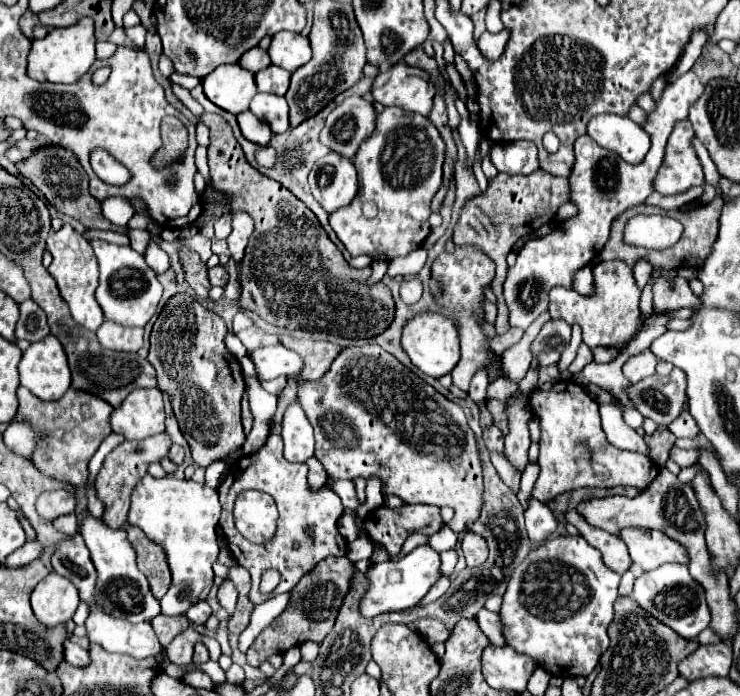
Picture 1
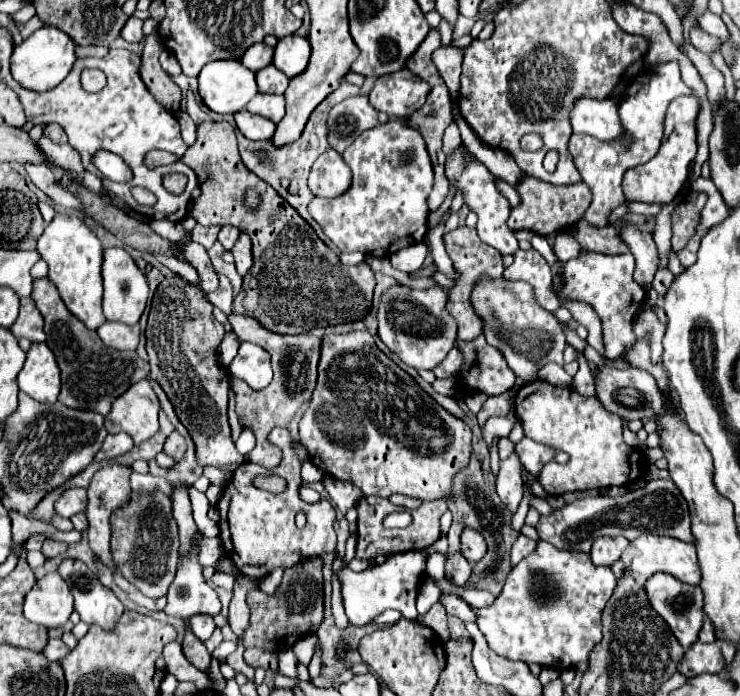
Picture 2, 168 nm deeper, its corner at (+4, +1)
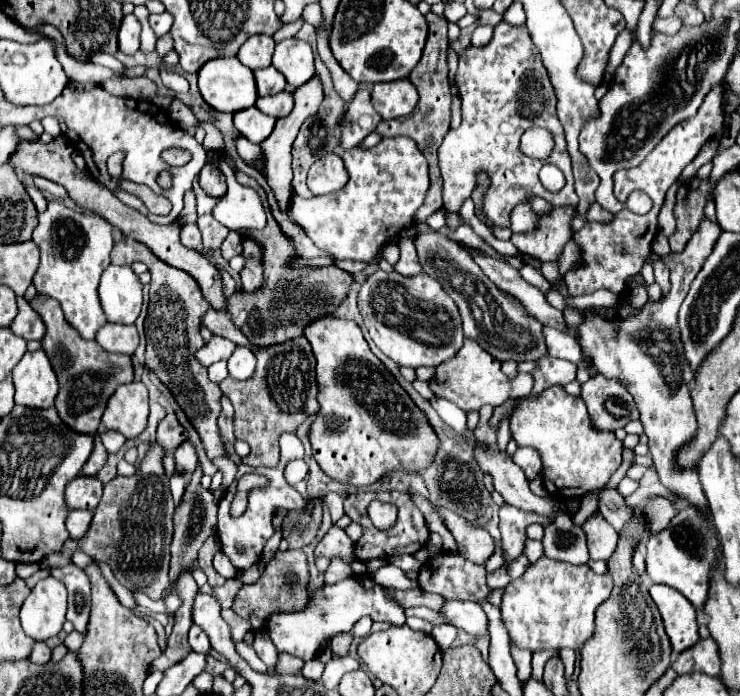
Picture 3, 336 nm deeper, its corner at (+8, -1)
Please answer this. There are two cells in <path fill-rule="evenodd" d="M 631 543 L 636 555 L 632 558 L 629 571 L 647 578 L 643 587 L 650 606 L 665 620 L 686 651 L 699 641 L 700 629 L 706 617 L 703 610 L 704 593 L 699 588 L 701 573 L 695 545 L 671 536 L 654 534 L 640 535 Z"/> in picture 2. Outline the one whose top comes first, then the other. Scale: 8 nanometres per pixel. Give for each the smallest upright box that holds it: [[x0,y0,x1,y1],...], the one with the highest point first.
[[629,534,701,585],[643,572,706,651]]

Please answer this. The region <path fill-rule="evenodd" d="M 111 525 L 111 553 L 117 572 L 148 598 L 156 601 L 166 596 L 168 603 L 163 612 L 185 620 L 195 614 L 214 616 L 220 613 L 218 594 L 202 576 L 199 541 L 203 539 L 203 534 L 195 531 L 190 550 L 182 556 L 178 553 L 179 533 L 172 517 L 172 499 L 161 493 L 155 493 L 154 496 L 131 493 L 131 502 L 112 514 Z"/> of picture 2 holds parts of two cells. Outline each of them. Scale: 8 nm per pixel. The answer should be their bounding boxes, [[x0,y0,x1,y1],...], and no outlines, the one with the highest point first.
[[111,493,180,601],[163,531,221,620]]

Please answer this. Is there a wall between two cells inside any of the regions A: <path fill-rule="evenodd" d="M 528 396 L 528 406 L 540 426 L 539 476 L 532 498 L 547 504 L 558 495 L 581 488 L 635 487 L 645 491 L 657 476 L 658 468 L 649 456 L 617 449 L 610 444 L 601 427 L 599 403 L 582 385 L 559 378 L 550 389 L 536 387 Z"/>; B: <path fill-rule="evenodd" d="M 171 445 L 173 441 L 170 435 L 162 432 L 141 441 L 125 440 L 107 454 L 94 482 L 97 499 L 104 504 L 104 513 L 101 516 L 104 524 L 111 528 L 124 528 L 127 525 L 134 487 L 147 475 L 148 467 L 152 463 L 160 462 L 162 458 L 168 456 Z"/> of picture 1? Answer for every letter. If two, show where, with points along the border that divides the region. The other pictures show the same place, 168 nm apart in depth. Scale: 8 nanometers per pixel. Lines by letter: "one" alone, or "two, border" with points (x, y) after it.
A: one
B: one

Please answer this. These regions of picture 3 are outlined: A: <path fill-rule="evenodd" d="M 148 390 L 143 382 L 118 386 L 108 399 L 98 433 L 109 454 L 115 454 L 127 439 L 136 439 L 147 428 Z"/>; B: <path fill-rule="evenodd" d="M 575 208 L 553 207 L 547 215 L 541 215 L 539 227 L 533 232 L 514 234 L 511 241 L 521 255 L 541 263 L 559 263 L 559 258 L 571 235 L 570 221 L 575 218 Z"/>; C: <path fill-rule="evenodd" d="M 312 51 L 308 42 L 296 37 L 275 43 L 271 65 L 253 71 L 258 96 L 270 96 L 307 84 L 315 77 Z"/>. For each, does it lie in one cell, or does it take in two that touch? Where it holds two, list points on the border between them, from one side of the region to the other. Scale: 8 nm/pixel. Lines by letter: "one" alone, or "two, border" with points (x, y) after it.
A: two, border (101, 433), (113, 429), (121, 432), (127, 438)
B: one
C: two, border (271, 65), (283, 76), (288, 87)

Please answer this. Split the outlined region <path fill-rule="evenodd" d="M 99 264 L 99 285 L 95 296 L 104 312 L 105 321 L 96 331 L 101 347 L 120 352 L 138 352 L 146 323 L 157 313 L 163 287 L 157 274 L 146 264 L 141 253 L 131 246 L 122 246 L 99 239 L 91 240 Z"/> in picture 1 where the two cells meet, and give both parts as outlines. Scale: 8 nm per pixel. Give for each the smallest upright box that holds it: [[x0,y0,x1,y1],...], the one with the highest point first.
[[91,239,163,327],[96,320,144,352]]

